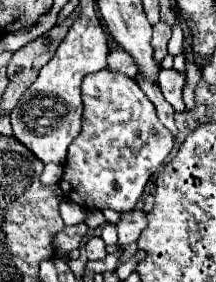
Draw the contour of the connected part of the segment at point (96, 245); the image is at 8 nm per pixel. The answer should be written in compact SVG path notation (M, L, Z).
M90 238L90 242L86 244L86 256L88 256L88 260L98 260L98 258L106 256L102 238Z

